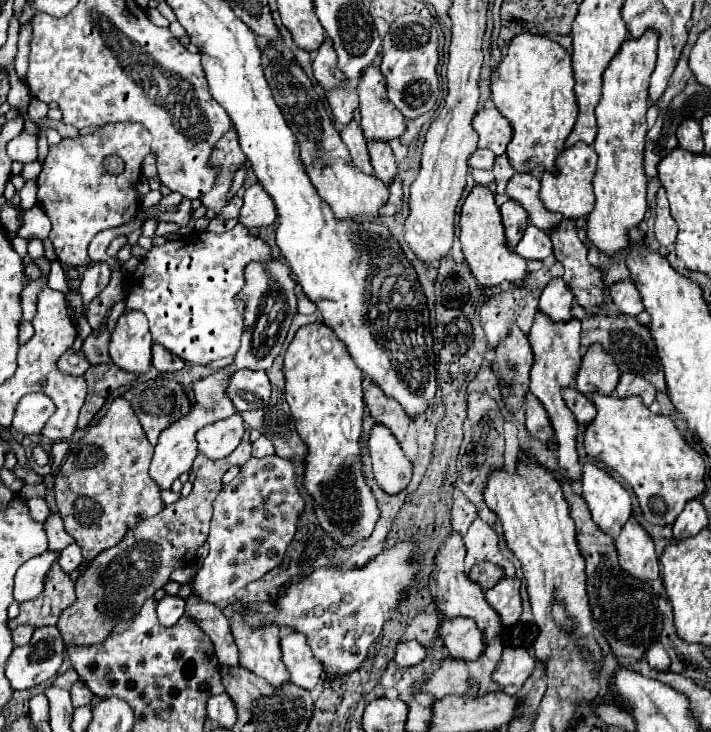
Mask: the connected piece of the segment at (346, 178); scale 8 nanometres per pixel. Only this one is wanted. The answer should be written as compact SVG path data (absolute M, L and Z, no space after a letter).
M278 41L276 47L264 49L264 59L270 61L264 67L266 81L272 89L272 95L294 131L298 145L300 145L300 157L306 167L306 173L316 187L320 199L328 203L334 211L334 217L338 221L356 219L356 217L378 217L378 209L388 201L388 187L374 175L366 175L360 169L354 167L348 147L342 143L340 133L336 131L322 97L314 91L310 79L304 75L304 71L296 65L294 59L286 59L284 55L284 41Z

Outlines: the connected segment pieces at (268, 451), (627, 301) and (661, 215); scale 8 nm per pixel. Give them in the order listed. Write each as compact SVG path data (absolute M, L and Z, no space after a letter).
M262 435L258 437L256 441L252 441L252 455L254 457L266 457L266 455L272 455L274 453L274 445Z
M630 279L626 281L618 281L608 289L614 305L624 313L624 315L638 315L644 311L642 299L634 287L634 283Z
M660 187L656 195L656 223L654 223L654 235L662 247L668 247L676 241L676 221L670 215L666 191Z

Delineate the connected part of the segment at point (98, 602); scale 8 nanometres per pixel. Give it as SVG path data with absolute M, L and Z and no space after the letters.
M246 439L230 453L230 457L220 461L208 461L208 457L198 455L192 465L192 473L196 473L192 493L182 501L166 505L156 517L142 521L136 529L128 531L118 545L106 549L90 563L86 573L76 581L76 603L64 609L56 623L66 647L104 643L120 621L136 617L144 601L154 597L154 593L170 581L174 569L186 565L184 557L196 557L196 551L208 539L212 503L222 489L222 475L232 465L244 465L248 459L250 441Z

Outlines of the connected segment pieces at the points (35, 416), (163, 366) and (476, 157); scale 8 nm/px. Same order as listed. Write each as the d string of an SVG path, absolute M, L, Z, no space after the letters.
M28 393L20 399L16 407L16 415L12 421L12 427L24 435L40 433L46 425L48 417L56 411L54 401L50 401L44 393Z
M154 345L152 347L152 365L158 371L168 373L168 371L180 371L184 367L184 361L180 357L172 357L172 353L168 353L160 345Z
M476 149L470 159L468 159L468 165L470 167L478 167L478 169L490 169L492 163L494 163L494 153L488 151L488 149Z

